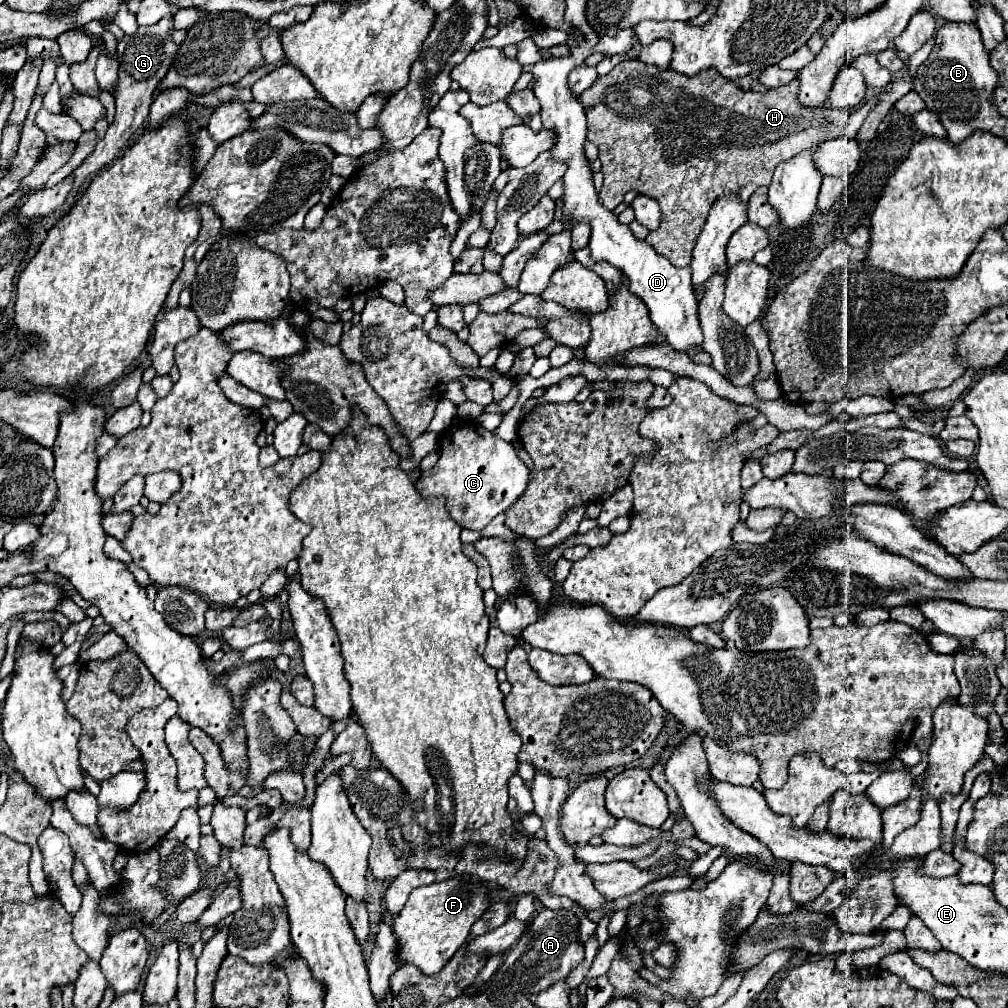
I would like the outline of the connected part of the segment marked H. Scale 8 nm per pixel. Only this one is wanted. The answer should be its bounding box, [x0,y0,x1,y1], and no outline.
[578,59,849,267]

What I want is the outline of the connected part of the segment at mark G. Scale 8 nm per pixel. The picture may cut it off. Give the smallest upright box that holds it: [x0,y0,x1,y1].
[70,15,180,197]

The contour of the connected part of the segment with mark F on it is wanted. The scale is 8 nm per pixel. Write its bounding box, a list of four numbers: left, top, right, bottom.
[394,877,490,975]

